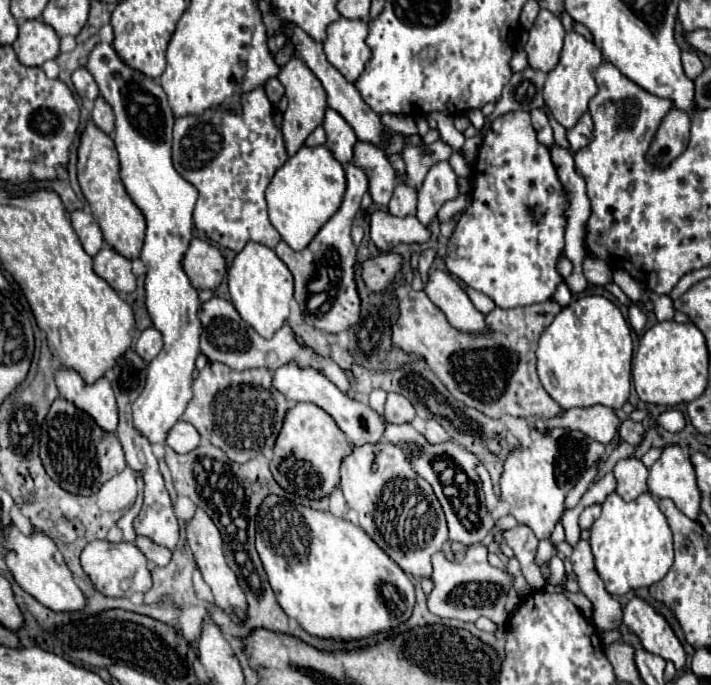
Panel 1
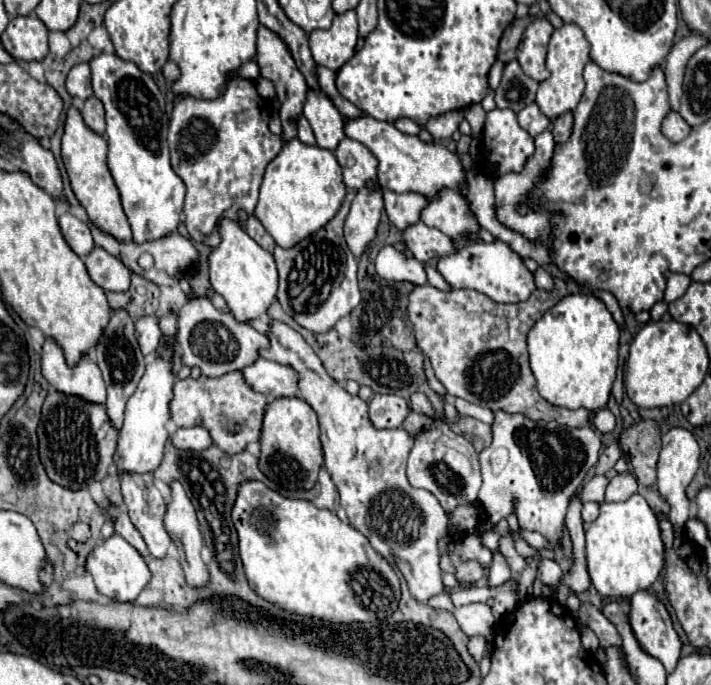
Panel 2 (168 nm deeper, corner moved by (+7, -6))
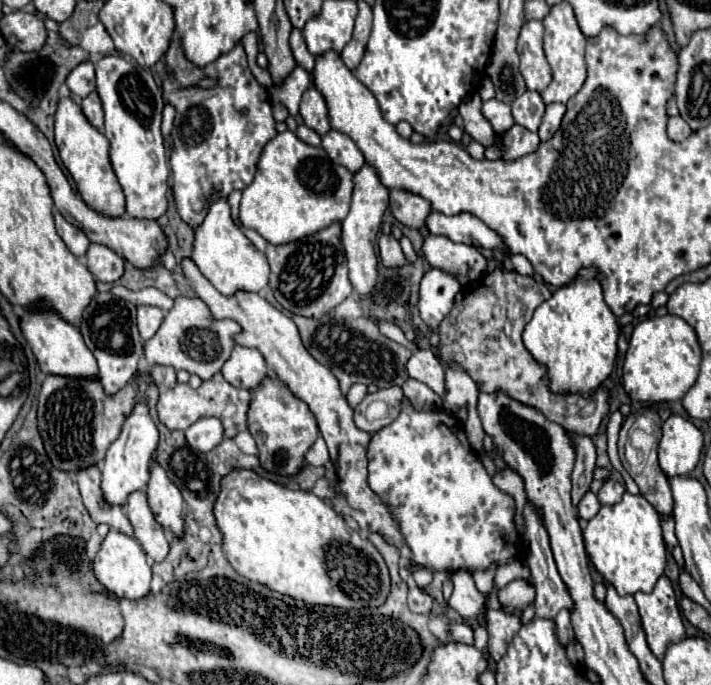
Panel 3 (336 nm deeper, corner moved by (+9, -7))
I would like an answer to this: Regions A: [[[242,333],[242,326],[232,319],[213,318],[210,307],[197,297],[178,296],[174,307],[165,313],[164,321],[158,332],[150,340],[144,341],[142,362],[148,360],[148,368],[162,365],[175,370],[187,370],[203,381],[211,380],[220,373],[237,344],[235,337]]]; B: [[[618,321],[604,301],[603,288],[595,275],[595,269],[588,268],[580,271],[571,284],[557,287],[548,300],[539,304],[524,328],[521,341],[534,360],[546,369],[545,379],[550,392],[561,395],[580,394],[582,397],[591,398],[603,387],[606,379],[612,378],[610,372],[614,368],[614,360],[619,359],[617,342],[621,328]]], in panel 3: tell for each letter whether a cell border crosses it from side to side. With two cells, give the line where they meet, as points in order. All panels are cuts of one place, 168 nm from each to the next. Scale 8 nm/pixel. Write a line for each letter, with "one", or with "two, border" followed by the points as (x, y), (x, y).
A: one
B: one

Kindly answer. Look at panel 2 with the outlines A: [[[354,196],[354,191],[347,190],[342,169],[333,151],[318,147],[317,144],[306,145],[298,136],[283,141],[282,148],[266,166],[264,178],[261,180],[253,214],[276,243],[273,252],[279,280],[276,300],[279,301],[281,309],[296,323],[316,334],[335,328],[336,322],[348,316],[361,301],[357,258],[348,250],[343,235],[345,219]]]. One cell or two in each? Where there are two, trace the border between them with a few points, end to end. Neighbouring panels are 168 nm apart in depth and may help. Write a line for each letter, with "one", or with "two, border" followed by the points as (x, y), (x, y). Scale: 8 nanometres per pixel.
A: two, border (348, 191), (335, 215), (320, 228), (292, 246), (287, 248), (276, 246)

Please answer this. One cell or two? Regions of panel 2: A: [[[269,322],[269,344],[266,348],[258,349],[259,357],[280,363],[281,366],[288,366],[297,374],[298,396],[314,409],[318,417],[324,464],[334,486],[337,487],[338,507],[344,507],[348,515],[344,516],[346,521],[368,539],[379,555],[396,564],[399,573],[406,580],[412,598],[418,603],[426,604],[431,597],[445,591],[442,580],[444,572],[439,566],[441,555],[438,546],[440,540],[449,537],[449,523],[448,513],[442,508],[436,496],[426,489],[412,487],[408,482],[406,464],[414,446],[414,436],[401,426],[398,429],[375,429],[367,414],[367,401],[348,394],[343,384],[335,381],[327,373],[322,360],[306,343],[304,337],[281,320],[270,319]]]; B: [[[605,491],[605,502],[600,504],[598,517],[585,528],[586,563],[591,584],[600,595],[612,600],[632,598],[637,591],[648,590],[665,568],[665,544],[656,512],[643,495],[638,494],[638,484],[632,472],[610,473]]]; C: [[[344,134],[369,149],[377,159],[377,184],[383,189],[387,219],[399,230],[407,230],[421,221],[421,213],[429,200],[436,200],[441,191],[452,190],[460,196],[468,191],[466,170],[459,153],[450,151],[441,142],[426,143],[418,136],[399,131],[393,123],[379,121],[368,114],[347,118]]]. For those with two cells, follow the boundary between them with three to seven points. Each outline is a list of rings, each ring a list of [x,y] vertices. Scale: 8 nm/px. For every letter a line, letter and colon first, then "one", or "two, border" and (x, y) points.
A: one
B: two, border (636, 491), (625, 500), (605, 502)
C: two, border (383, 190), (388, 188), (395, 192), (419, 192), (428, 200)

